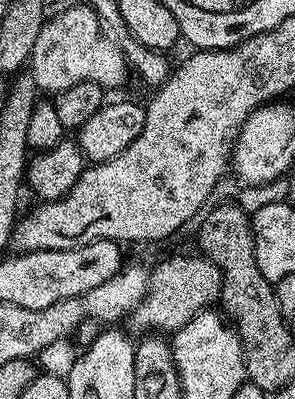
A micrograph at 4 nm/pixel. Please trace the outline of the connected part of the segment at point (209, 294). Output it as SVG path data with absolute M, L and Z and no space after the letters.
M203 254L196 256L172 256L150 272L148 292L144 301L126 317L126 324L133 333L171 334L177 332L190 318L211 309L219 301L222 290L220 267Z

